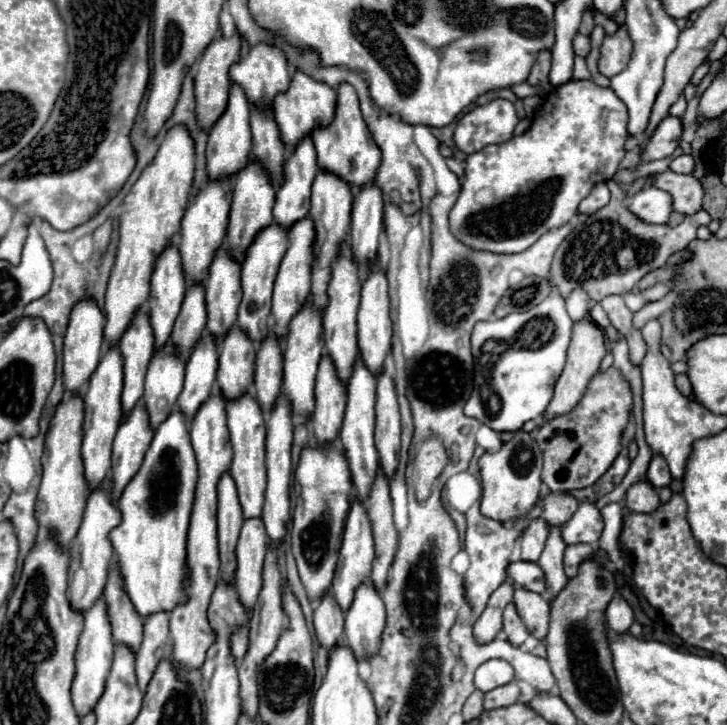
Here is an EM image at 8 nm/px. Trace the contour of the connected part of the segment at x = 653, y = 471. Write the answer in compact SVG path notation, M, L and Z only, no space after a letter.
M653 454L651 462L649 462L649 468L647 468L647 480L649 480L655 488L669 486L671 474L669 474L667 462L665 462L665 458L663 458L661 454Z

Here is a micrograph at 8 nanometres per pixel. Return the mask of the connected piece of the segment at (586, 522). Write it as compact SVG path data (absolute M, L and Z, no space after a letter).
M581 500L575 514L569 518L569 522L563 524L565 544L577 544L577 542L597 544L601 532L603 532L601 512L589 500Z

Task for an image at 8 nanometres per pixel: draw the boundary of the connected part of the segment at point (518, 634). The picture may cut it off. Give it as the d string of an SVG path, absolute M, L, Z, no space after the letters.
M507 604L505 610L503 610L503 632L507 634L507 640L511 644L517 644L517 646L523 644L529 636L529 630L521 622L521 618L515 610L515 604Z

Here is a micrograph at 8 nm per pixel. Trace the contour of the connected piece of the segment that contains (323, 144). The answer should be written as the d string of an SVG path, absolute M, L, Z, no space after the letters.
M343 82L337 88L337 110L333 122L327 128L313 130L311 140L315 144L317 162L321 170L343 178L353 188L363 188L375 180L377 168L381 164L381 150L377 148L377 144L373 144L373 138L369 136L369 130L361 120L359 100L351 84Z

